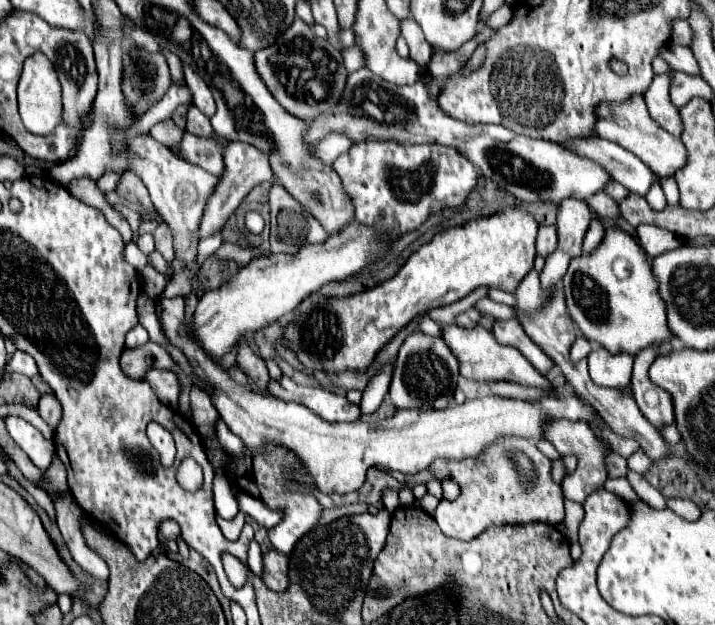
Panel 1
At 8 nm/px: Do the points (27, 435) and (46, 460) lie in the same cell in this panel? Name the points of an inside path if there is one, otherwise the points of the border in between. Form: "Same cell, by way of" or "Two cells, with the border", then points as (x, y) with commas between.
Same cell, by way of (38, 445)

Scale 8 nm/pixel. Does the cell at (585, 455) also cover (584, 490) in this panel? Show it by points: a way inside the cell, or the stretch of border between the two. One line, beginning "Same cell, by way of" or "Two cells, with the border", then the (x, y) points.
Same cell, by way of (584, 473)

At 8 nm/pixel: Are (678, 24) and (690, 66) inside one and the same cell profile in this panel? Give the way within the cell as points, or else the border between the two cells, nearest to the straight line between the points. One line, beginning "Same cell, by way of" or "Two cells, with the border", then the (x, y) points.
Two cells, with the border (669, 41), (675, 42), (676, 44), (680, 44), (680, 46), (689, 47)

